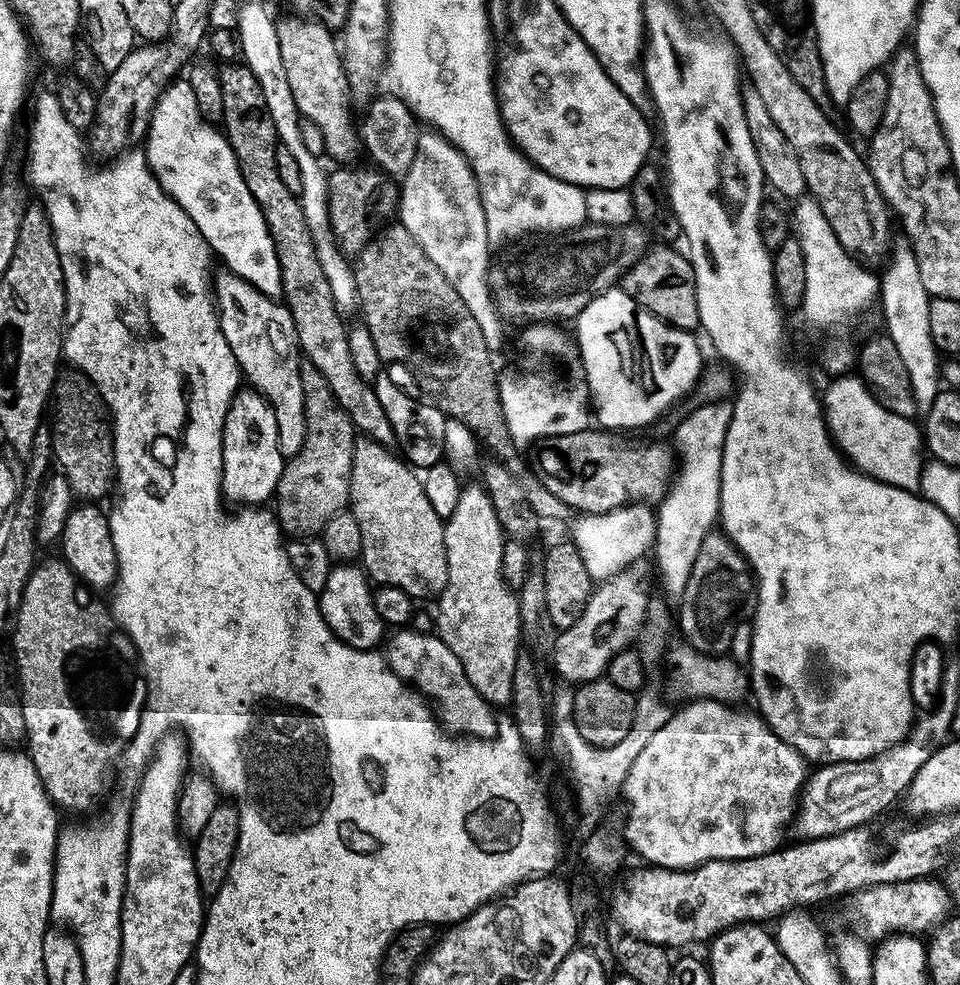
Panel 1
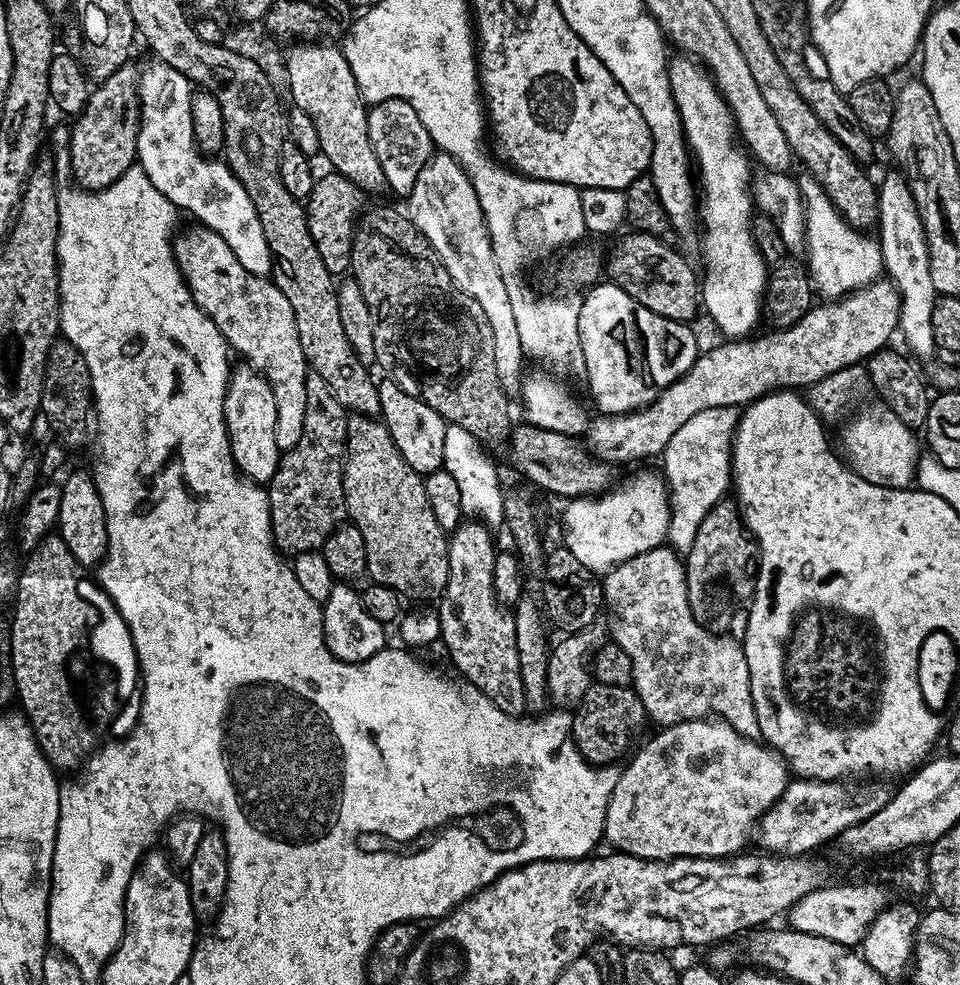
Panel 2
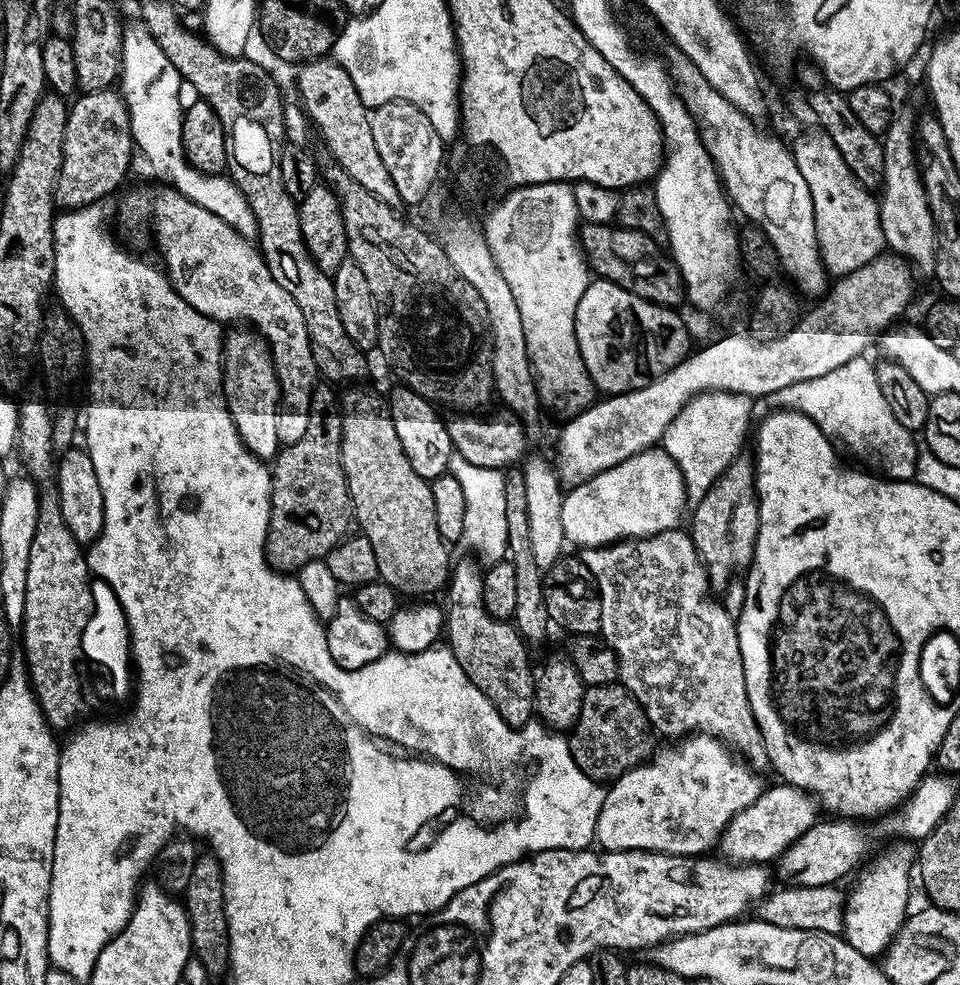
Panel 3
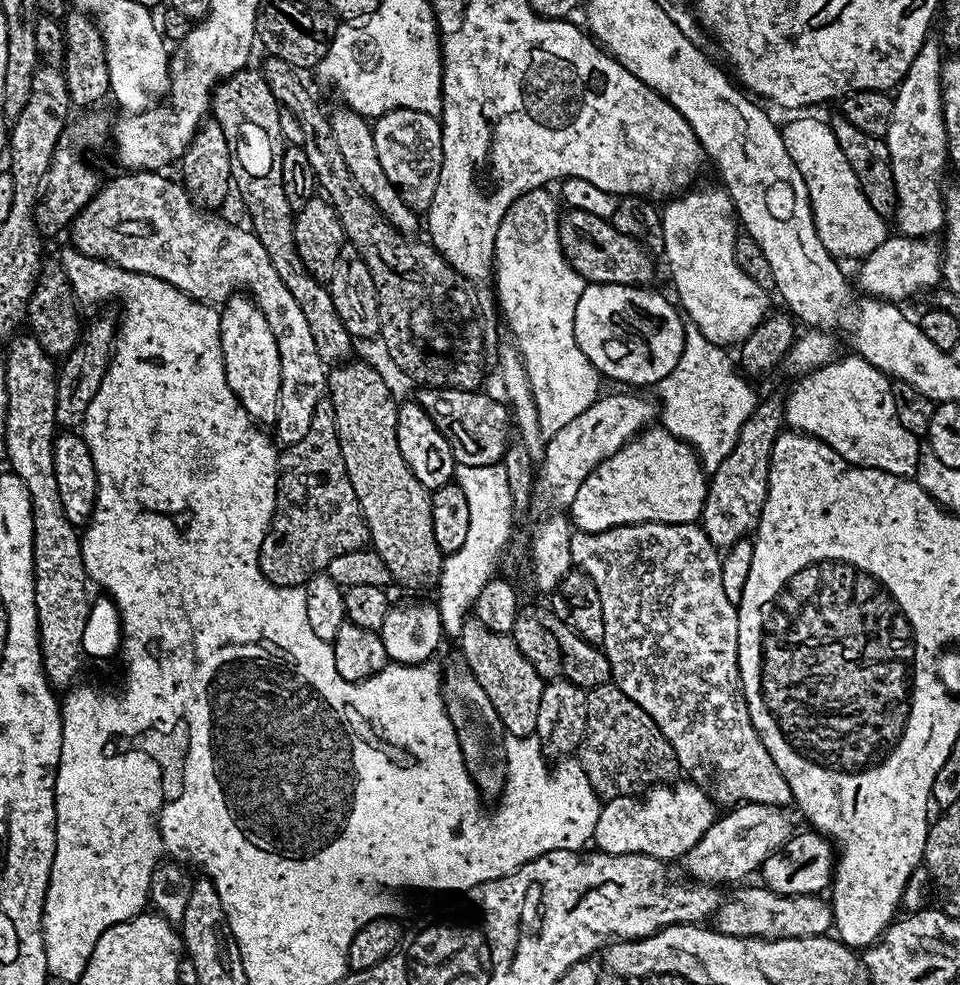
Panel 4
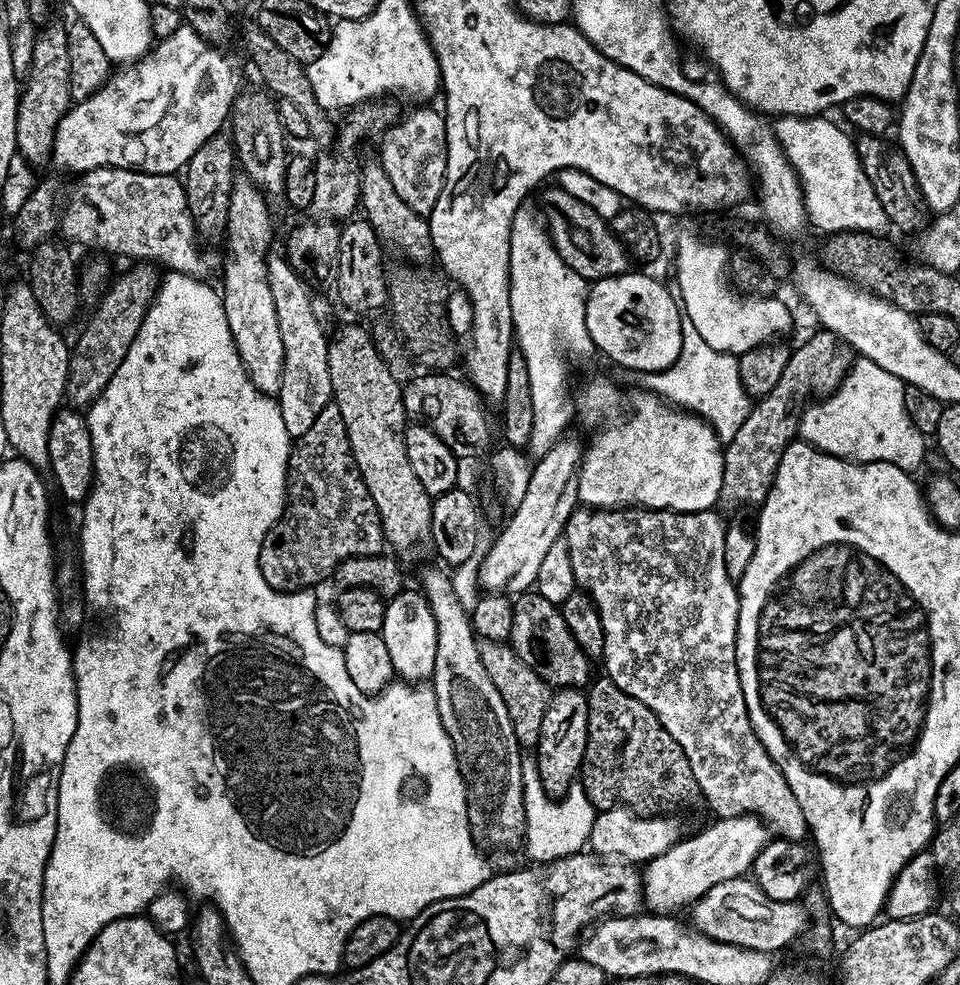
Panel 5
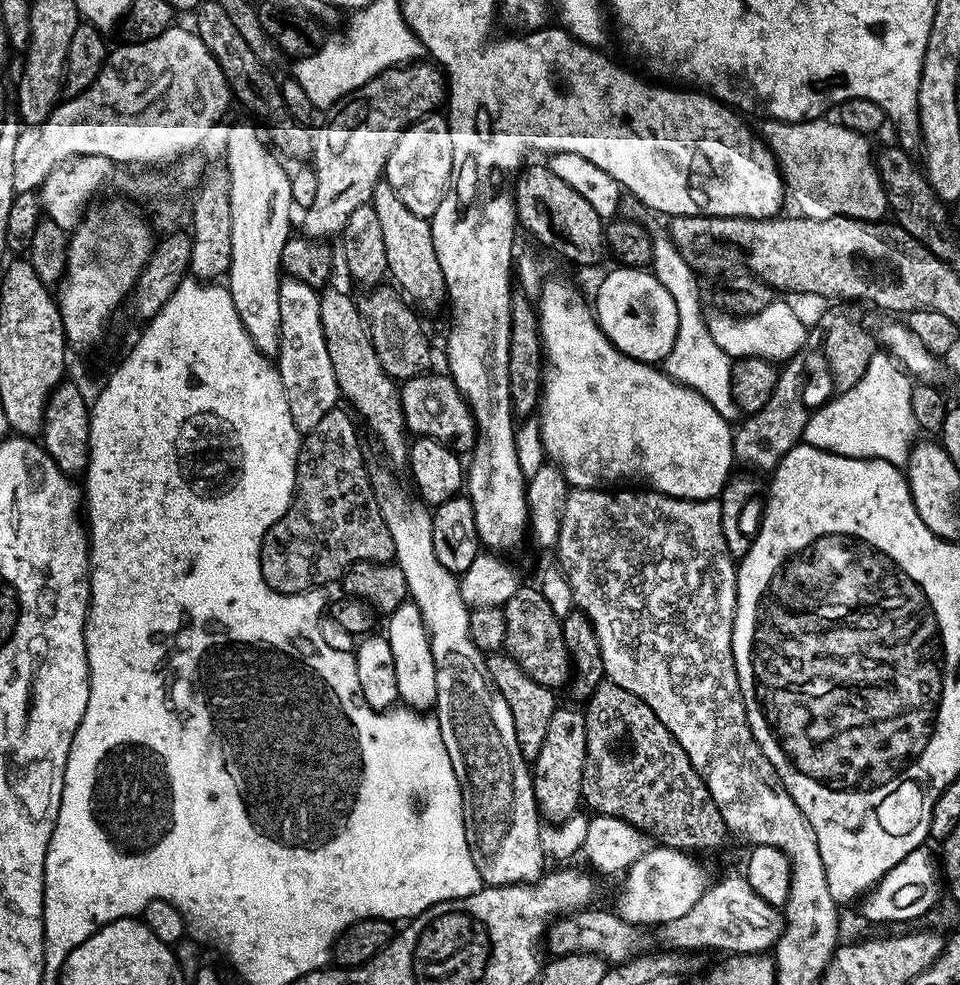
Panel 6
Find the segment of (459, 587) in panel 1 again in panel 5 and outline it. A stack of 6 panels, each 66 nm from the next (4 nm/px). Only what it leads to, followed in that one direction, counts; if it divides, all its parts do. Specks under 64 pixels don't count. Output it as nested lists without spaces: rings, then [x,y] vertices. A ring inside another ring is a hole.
[[[486,640],[479,647],[482,666],[486,666],[490,682],[498,686],[498,694],[502,694],[502,702],[506,702],[506,714],[510,714],[510,726],[514,726],[514,738],[520,743],[521,749],[535,749],[542,730],[542,717],[546,714],[546,706],[552,697],[550,685],[534,668],[522,662],[522,658],[518,658],[511,643],[499,644]]]

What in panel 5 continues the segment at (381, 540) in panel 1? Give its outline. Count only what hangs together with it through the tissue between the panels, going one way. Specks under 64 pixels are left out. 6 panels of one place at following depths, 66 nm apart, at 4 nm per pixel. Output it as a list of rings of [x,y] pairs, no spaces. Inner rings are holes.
[[[344,324],[336,333],[331,333],[328,341],[328,365],[330,366],[332,399],[338,406],[338,410],[342,410],[342,422],[346,422],[352,457],[362,482],[366,482],[366,490],[370,498],[374,498],[374,506],[382,522],[387,547],[393,553],[401,554],[400,552],[414,551],[419,544],[427,545],[432,539],[430,514],[433,497],[426,494],[422,482],[418,482],[418,477],[410,467],[410,458],[406,458],[406,442],[404,441],[406,413],[401,381],[396,381],[391,366],[384,361],[383,354],[376,349],[371,334],[360,324]]]

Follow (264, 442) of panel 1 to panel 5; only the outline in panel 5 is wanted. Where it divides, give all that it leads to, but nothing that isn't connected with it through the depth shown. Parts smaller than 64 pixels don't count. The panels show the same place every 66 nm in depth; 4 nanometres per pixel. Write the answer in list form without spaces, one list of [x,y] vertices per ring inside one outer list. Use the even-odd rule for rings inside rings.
[[[237,179],[232,186],[230,214],[228,215],[228,248],[233,260],[224,268],[224,309],[226,322],[230,322],[230,334],[236,343],[236,352],[248,371],[248,379],[258,391],[276,394],[284,369],[282,334],[278,330],[278,314],[274,310],[274,294],[270,290],[268,269],[260,255],[272,240],[272,216],[268,213],[265,193],[251,180]]]

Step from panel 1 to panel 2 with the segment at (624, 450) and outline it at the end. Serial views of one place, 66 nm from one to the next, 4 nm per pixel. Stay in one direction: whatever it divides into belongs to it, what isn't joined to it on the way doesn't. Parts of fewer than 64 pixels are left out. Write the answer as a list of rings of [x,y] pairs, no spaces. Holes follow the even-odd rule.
[[[527,422],[517,423],[512,429],[506,452],[512,455],[513,466],[530,483],[537,484],[542,491],[553,492],[556,496],[599,496],[601,492],[608,491],[613,483],[613,469],[605,461],[592,455],[577,437],[567,436],[564,432],[536,428]]]

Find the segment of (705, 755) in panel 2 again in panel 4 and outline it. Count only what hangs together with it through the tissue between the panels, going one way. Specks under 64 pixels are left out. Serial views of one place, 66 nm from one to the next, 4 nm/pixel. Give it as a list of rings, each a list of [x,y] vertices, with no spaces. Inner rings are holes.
[[[680,783],[653,787],[647,793],[648,800],[640,800],[644,798],[635,795],[615,796],[614,799],[607,801],[600,809],[594,837],[595,847],[599,851],[610,854],[642,854],[643,856],[654,856],[657,860],[665,862],[672,862],[675,856],[676,859],[682,858],[700,841],[702,834],[706,834],[706,830],[710,830],[710,826],[718,819],[718,811],[716,812],[717,805],[714,803],[713,797],[705,789],[704,793],[696,784]]]

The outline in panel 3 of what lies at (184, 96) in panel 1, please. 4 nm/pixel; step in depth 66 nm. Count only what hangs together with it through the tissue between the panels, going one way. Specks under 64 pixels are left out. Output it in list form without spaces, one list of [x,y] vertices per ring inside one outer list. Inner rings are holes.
[[[142,22],[128,24],[122,38],[120,51],[120,75],[118,88],[129,110],[130,126],[135,147],[144,155],[152,172],[173,192],[182,194],[190,202],[202,206],[222,222],[235,228],[245,238],[255,237],[256,219],[238,186],[227,175],[208,176],[199,172],[184,157],[182,122],[184,108],[180,104],[182,81],[174,62],[162,54],[162,48],[154,42],[150,30]]]

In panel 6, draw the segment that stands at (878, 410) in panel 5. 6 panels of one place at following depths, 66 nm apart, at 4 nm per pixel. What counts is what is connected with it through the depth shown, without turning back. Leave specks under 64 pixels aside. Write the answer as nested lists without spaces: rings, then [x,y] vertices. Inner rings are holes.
[[[873,353],[866,374],[850,390],[833,397],[812,413],[803,441],[842,457],[882,460],[905,467],[919,433],[910,404],[913,383],[889,354]]]

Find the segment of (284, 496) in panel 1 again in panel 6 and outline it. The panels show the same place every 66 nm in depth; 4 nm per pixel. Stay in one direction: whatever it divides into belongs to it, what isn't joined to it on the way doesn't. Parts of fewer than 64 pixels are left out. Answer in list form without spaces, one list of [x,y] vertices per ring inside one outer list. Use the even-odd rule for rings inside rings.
[[[337,406],[331,408],[331,410],[318,421],[318,426],[314,426],[314,430],[303,433],[300,441],[298,462],[296,463],[296,489],[292,495],[290,506],[286,510],[284,517],[282,517],[282,519],[280,519],[260,540],[260,569],[262,570],[262,578],[275,590],[275,592],[282,592],[286,596],[294,596],[301,592],[320,590],[325,587],[323,584],[332,584],[335,580],[337,583],[337,581],[343,577],[345,570],[347,570],[349,566],[362,562],[363,560],[387,564],[395,561],[396,558],[394,538],[390,538],[390,530],[382,518],[380,507],[376,501],[376,495],[372,489],[370,468],[364,465],[364,452],[360,449],[360,436],[356,433],[357,421],[354,419],[353,413],[349,411],[347,407],[344,407],[345,409],[343,407],[344,406]]]

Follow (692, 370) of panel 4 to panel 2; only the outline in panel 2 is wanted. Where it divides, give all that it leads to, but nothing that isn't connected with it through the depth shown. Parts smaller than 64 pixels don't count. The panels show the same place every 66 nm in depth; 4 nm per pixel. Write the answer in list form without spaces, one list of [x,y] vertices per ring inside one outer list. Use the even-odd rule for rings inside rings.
[[[718,406],[710,410],[702,410],[702,414],[694,414],[694,418],[682,422],[674,438],[664,448],[662,475],[668,485],[668,505],[672,513],[668,523],[667,543],[677,553],[684,554],[690,546],[694,546],[694,537],[698,535],[698,526],[702,526],[702,518],[710,514],[710,510],[720,500],[725,499],[727,490],[733,483],[732,479],[732,437],[736,435],[736,426],[740,423],[741,409],[739,407]]]

